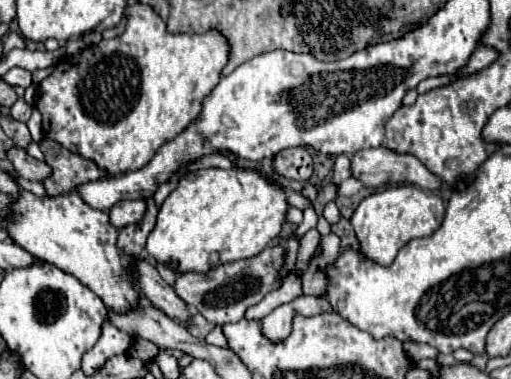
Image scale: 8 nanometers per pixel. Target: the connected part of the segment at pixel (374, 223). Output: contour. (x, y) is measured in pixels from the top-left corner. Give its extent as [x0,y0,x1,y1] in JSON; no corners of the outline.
[350,185,446,265]

